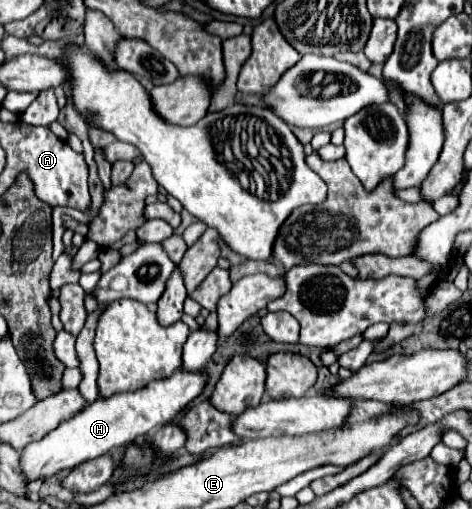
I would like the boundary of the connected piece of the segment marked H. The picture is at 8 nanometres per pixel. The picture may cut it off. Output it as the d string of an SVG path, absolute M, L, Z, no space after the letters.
M203 330L191 332L191 336L183 346L181 370L173 372L169 378L153 380L141 390L121 392L107 400L95 400L93 404L77 412L71 420L61 422L55 430L51 430L41 440L27 444L19 454L19 466L25 480L31 482L37 478L51 478L61 470L69 470L85 460L97 458L115 446L131 444L135 438L145 436L149 430L171 422L193 398L201 394L207 382L207 376L201 368L205 368L215 348L217 348L215 332L203 332Z

